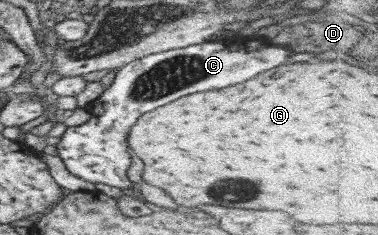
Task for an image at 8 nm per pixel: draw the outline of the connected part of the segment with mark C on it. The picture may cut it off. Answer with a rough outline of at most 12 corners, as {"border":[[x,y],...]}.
{"border":[[249,37],[132,60],[54,144],[70,174],[134,191],[138,116],[240,84],[290,49]]}

